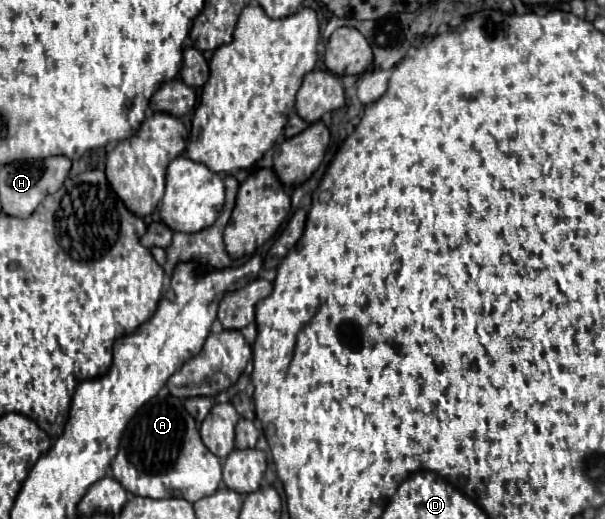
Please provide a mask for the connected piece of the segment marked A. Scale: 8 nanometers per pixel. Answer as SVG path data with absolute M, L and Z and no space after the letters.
M172 395L154 397L138 409L122 435L112 473L126 491L150 499L184 497L194 503L223 486L220 459L204 447L192 415Z

